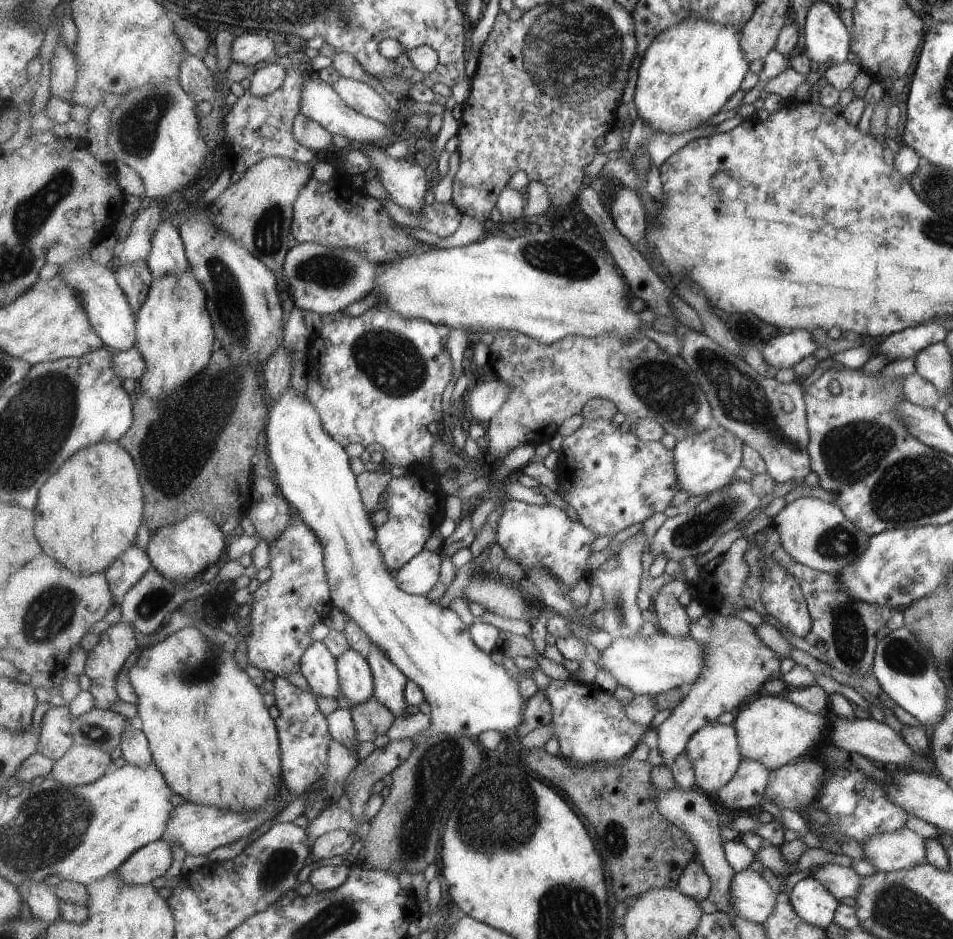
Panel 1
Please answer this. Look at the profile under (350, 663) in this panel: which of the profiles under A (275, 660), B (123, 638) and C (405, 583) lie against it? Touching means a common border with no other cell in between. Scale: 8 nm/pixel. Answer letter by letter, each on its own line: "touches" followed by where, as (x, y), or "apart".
A: apart
B: apart
C: apart

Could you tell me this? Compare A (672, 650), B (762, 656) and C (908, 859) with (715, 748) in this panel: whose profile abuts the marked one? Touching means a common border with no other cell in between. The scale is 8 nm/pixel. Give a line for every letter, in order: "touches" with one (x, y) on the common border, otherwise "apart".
A: apart
B: touches (695, 732)
C: apart

